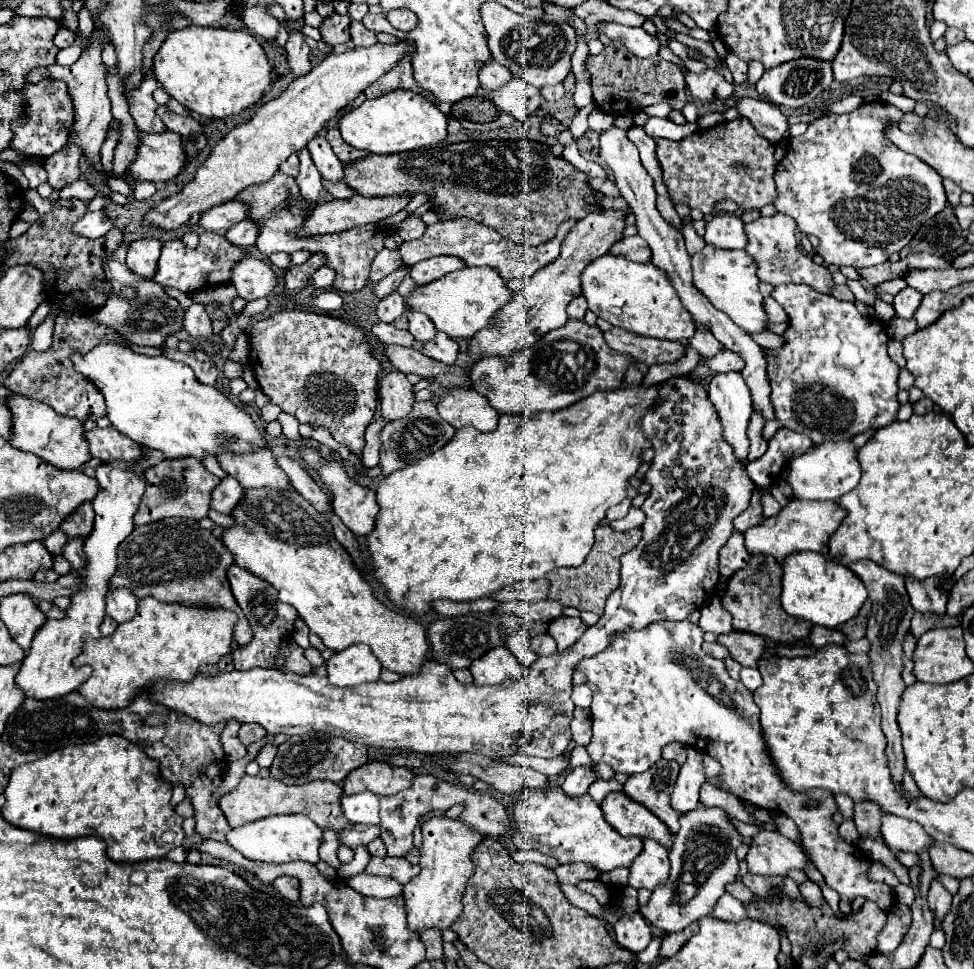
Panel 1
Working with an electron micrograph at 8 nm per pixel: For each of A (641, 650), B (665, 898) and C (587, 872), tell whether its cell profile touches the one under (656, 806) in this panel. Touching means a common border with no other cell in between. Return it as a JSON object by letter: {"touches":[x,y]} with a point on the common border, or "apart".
{"A":{"touches":[646,769]},"B":{"touches":[678,824]},"C":"apart"}

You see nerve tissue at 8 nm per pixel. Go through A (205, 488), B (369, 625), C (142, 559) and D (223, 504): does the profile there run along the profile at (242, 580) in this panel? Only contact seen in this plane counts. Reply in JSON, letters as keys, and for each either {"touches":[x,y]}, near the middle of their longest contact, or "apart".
{"A":"apart","B":{"touches":[270,584]},"C":{"touches":[239,607]},"D":"apart"}

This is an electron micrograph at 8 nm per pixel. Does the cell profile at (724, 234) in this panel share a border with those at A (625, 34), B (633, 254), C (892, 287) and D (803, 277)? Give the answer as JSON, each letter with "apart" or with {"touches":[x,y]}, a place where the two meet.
{"A":"apart","B":"apart","C":"apart","D":{"touches":[747,236]}}

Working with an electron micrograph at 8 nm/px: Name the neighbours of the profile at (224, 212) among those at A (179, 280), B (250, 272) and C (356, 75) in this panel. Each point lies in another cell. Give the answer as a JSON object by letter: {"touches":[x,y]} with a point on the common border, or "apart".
{"A":{"touches":[213,231]},"B":"apart","C":{"touches":[218,205]}}

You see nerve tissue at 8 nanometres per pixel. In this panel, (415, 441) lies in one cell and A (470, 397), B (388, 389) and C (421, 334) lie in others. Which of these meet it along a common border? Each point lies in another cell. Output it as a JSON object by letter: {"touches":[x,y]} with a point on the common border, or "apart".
{"A":{"touches":[444,419]},"B":{"touches":[405,416]},"C":"apart"}

